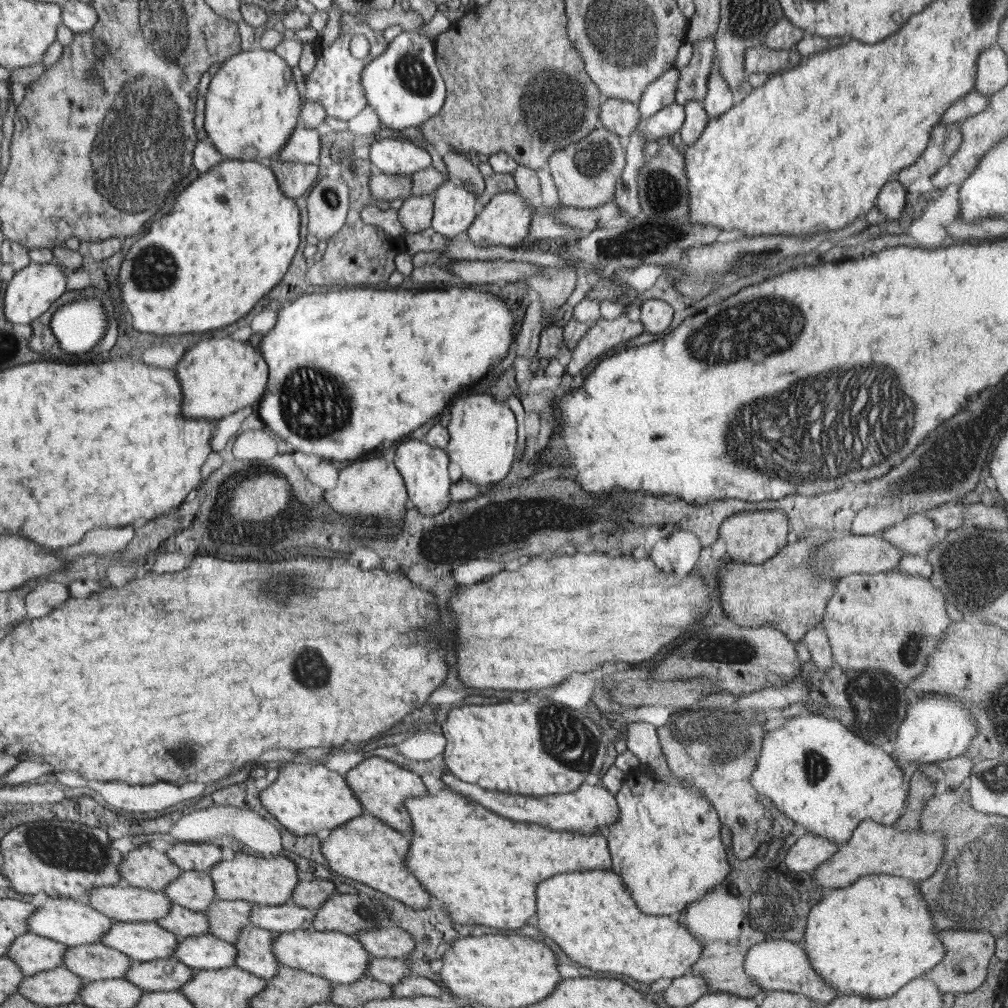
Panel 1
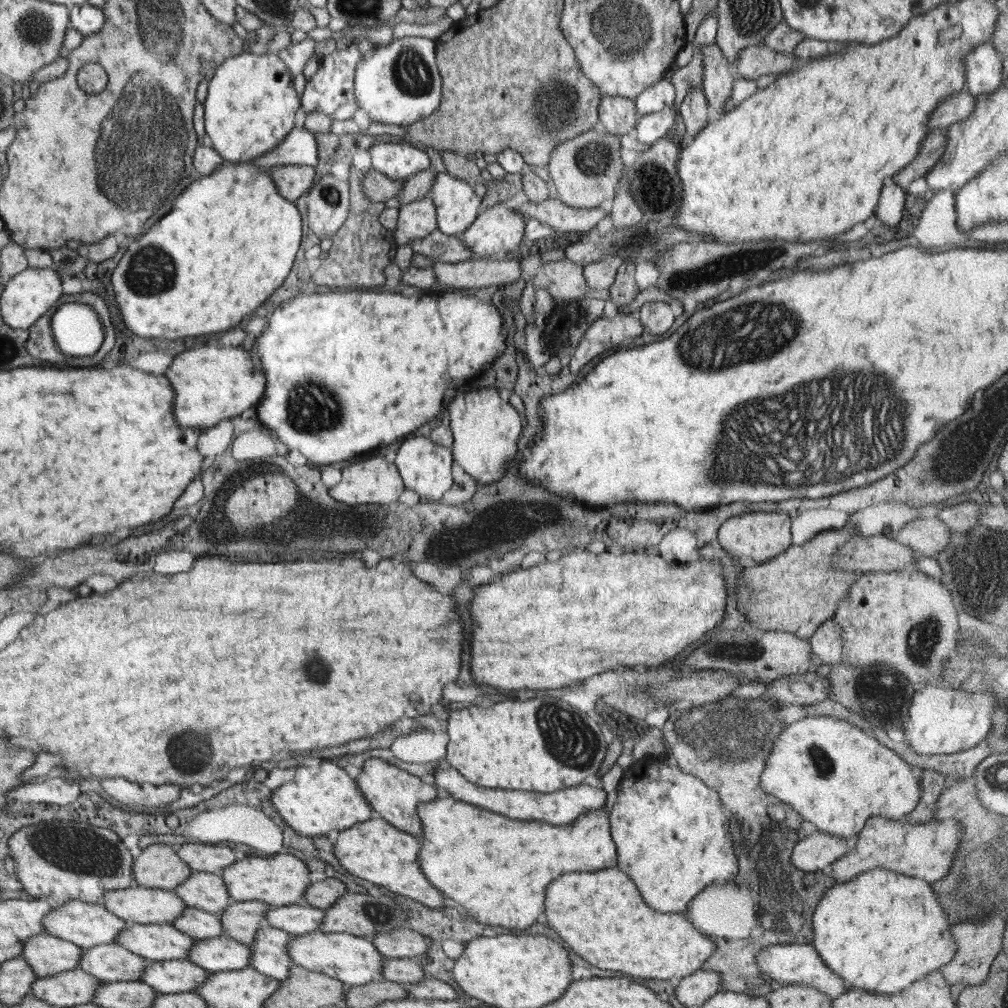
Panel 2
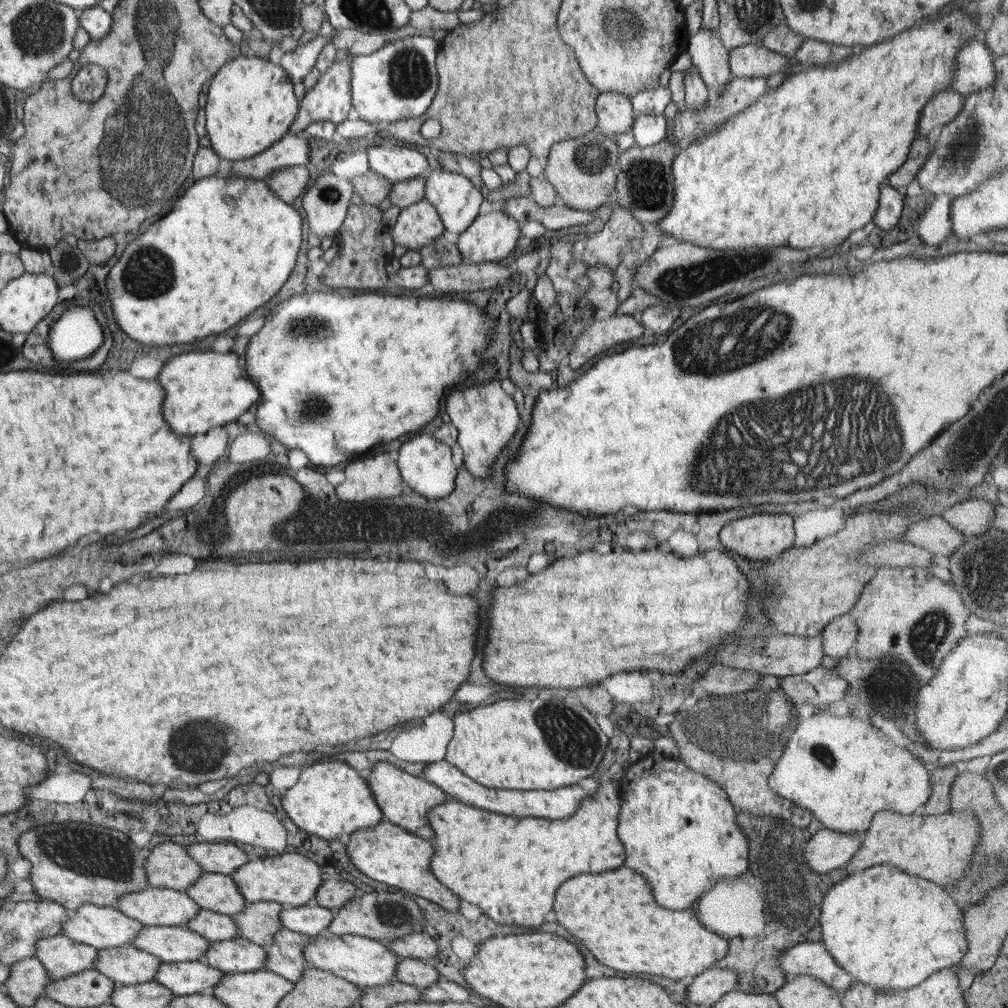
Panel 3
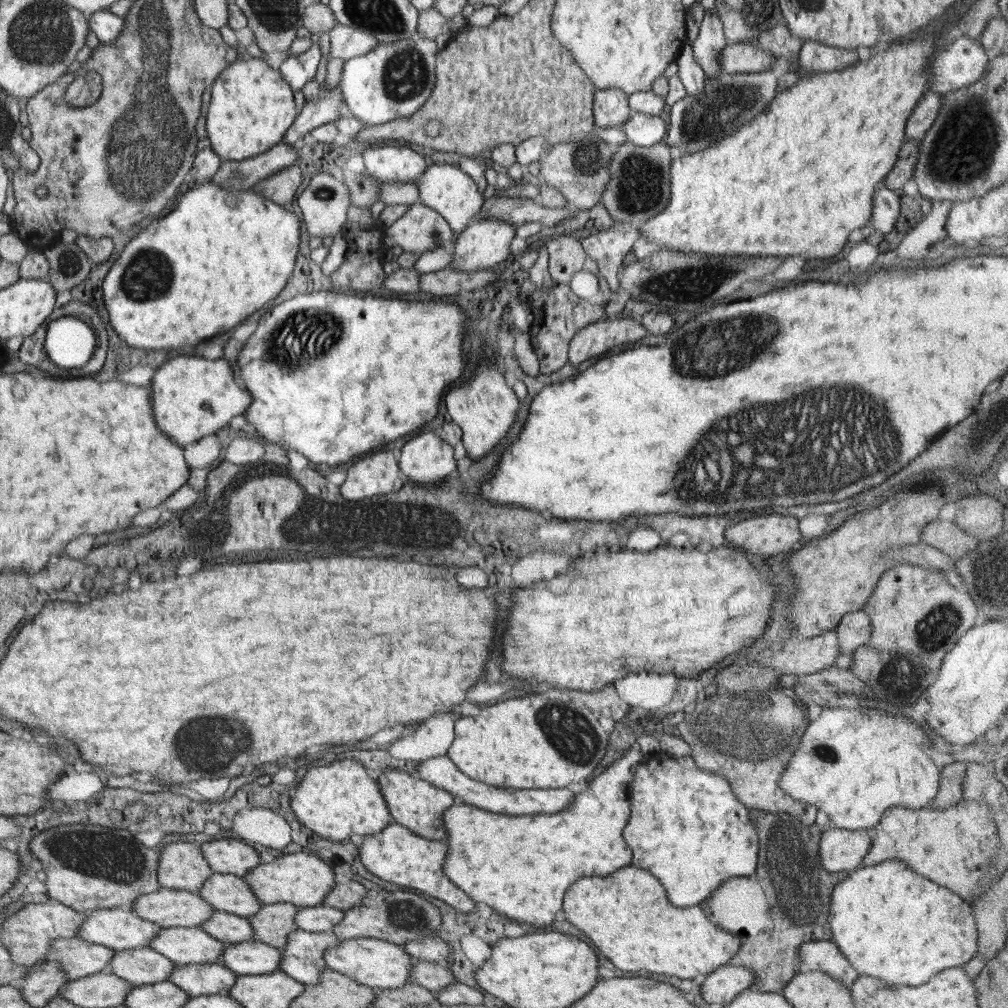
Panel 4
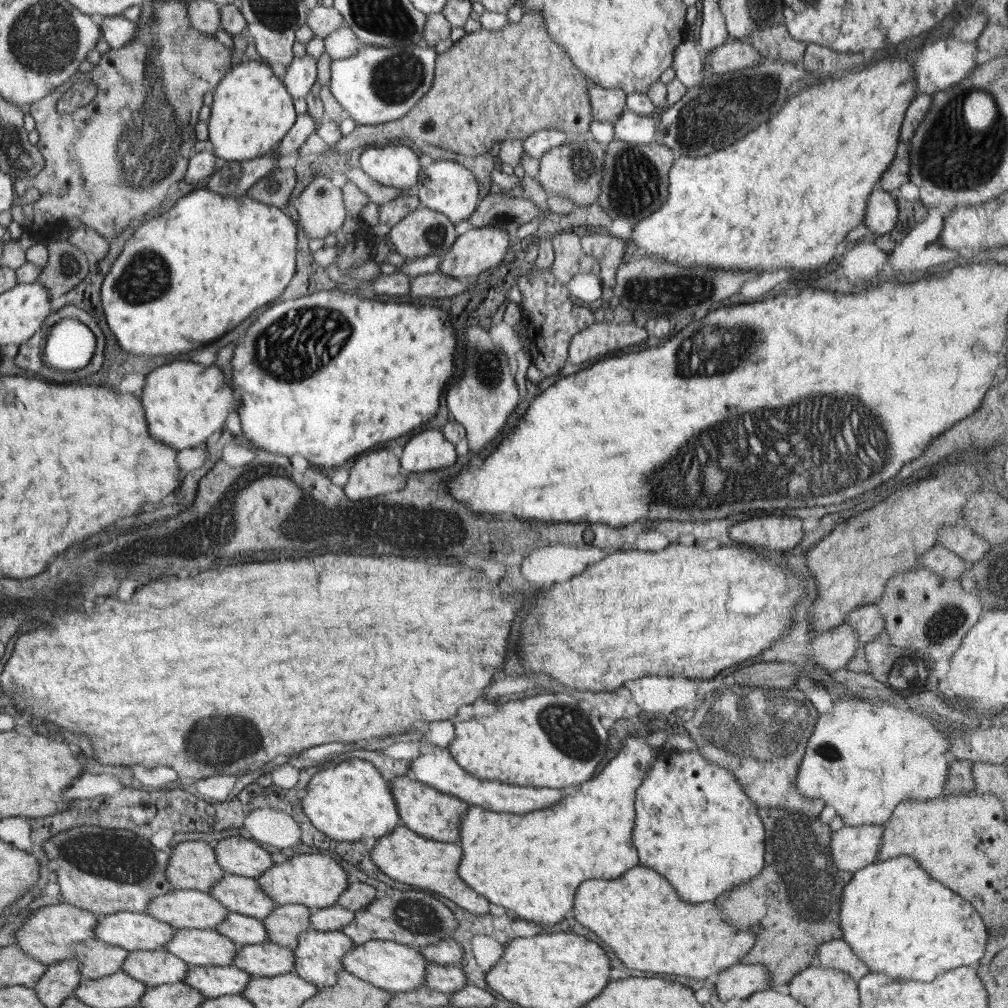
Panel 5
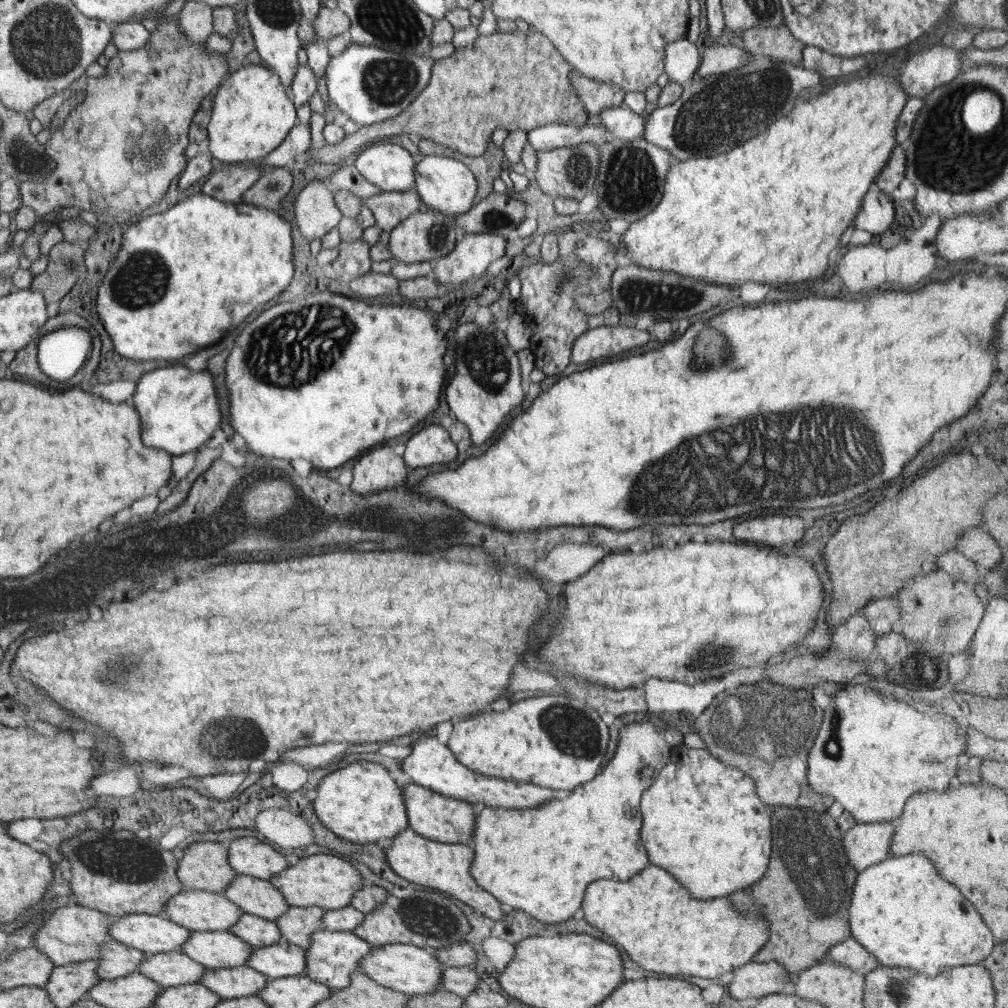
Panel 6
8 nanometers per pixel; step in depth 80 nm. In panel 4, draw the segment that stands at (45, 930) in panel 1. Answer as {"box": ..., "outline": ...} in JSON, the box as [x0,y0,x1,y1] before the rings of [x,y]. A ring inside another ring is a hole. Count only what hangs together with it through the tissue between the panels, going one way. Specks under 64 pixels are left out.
{"box":[79,908,162,950],"outline":[[[94,908],[79,930],[79,936],[92,944],[114,950],[150,947],[162,925],[144,920],[132,910]]]}

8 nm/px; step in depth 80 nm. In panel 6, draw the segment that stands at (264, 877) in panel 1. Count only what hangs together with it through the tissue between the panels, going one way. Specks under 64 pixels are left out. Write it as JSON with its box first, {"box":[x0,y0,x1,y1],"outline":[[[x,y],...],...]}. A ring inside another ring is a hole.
{"box":[269,854,362,910],"outline":[[[329,854],[301,855],[296,865],[289,865],[269,881],[285,896],[292,907],[320,907],[338,910],[351,904],[354,894],[362,888],[360,871],[342,857]]]}

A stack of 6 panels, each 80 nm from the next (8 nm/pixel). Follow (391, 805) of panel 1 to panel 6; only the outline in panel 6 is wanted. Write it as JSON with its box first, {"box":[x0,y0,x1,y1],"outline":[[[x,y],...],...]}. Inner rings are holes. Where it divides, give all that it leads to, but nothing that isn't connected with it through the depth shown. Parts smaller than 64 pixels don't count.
{"box":[402,782,476,844],"outline":[[[410,782],[402,785],[409,828],[420,836],[444,844],[469,844],[473,840],[476,810],[472,803],[444,796],[442,793]]]}

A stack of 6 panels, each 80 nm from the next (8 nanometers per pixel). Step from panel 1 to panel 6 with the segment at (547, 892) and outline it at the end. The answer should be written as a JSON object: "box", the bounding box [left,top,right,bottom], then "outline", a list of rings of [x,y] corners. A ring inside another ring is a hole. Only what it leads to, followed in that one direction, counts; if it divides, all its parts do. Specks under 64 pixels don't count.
{"box":[582,865,771,979],"outline":[[[648,865],[644,870],[640,871],[640,874],[633,876],[630,880],[615,881],[614,879],[600,879],[595,880],[590,883],[590,886],[586,888],[586,894],[584,894],[584,902],[582,902],[582,910],[584,910],[584,918],[589,924],[598,928],[602,932],[605,932],[620,946],[620,949],[624,950],[634,963],[643,970],[651,971],[655,973],[662,973],[667,975],[684,975],[684,976],[694,976],[704,979],[719,979],[720,976],[728,972],[736,971],[736,968],[740,968],[744,965],[748,965],[752,961],[752,957],[760,953],[760,949],[768,943],[769,938],[771,938],[771,924],[761,916],[760,913],[743,913],[739,911],[735,904],[732,903],[735,899],[731,896],[718,897],[715,899],[702,900],[699,898],[694,898],[690,891],[680,886],[678,879],[672,876],[670,872],[665,871],[656,865]]]}

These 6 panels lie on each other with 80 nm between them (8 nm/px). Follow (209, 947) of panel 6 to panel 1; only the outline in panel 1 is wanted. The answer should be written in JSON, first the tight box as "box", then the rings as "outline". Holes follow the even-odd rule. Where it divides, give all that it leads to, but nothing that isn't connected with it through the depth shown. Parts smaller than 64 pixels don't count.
{"box":[98,921,179,962],"outline":[[[116,921],[98,943],[122,952],[134,962],[172,958],[179,937],[154,921]]]}

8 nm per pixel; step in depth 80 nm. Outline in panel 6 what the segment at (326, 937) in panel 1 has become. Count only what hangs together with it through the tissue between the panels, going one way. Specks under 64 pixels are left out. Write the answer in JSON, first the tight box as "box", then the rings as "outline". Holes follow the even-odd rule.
{"box":[358,944,442,996],"outline":[[[390,944],[382,947],[373,947],[372,953],[362,957],[362,961],[358,961],[358,973],[368,976],[370,980],[382,987],[390,988],[396,992],[402,992],[408,996],[412,995],[432,995],[432,993],[440,990],[438,985],[442,983],[442,966],[438,962],[438,958],[434,956],[432,950],[419,948],[410,944]]]}

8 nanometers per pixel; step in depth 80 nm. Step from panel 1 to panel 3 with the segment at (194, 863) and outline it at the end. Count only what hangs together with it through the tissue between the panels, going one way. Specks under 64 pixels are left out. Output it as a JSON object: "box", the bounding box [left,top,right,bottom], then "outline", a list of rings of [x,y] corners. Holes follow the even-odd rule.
{"box":[187,842,248,874],"outline":[[[196,842],[187,846],[189,855],[201,864],[204,873],[234,874],[242,864],[248,862],[248,854],[236,843]]]}

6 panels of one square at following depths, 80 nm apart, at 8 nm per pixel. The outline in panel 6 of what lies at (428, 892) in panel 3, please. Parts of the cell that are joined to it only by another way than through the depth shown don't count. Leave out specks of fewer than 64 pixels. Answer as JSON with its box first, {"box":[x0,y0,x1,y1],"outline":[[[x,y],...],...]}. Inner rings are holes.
{"box":[384,828,505,921],"outline":[[[410,828],[399,832],[393,839],[394,843],[384,849],[392,870],[398,876],[422,886],[429,886],[437,892],[448,892],[449,896],[462,900],[488,918],[498,921],[505,917],[498,900],[471,877],[471,862],[475,857],[475,850],[469,844],[444,844],[420,836]]]}

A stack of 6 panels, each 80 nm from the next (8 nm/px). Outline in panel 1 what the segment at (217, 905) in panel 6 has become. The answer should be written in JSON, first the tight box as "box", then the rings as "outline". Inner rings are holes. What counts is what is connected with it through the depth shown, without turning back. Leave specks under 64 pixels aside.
{"box":[86,884,173,922],"outline":[[[123,884],[100,886],[91,890],[86,903],[120,922],[146,922],[165,918],[173,906],[164,891],[151,891]]]}

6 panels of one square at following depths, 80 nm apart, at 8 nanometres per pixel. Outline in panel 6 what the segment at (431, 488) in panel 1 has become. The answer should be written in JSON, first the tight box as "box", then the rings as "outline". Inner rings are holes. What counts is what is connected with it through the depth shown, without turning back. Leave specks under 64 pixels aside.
{"box":[403,424,458,469],"outline":[[[440,424],[428,426],[412,436],[403,453],[404,464],[412,469],[445,465],[458,456],[456,443],[450,438],[449,430]]]}

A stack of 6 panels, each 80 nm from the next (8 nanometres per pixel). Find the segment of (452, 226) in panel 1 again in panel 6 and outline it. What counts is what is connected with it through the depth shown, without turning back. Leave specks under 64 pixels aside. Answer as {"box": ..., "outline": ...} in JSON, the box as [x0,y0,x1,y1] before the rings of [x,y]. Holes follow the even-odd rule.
{"box":[414,155,477,217],"outline":[[[421,155],[415,164],[414,190],[430,208],[454,217],[465,213],[475,204],[473,200],[477,193],[477,180],[461,160],[447,155]]]}

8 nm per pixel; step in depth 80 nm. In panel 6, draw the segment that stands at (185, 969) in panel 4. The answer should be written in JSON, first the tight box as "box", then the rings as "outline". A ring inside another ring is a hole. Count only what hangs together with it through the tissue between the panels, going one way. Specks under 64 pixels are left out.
{"box":[198,965,269,999],"outline":[[[245,965],[206,970],[198,984],[210,988],[222,999],[228,999],[258,995],[269,984],[269,980],[264,974]]]}

